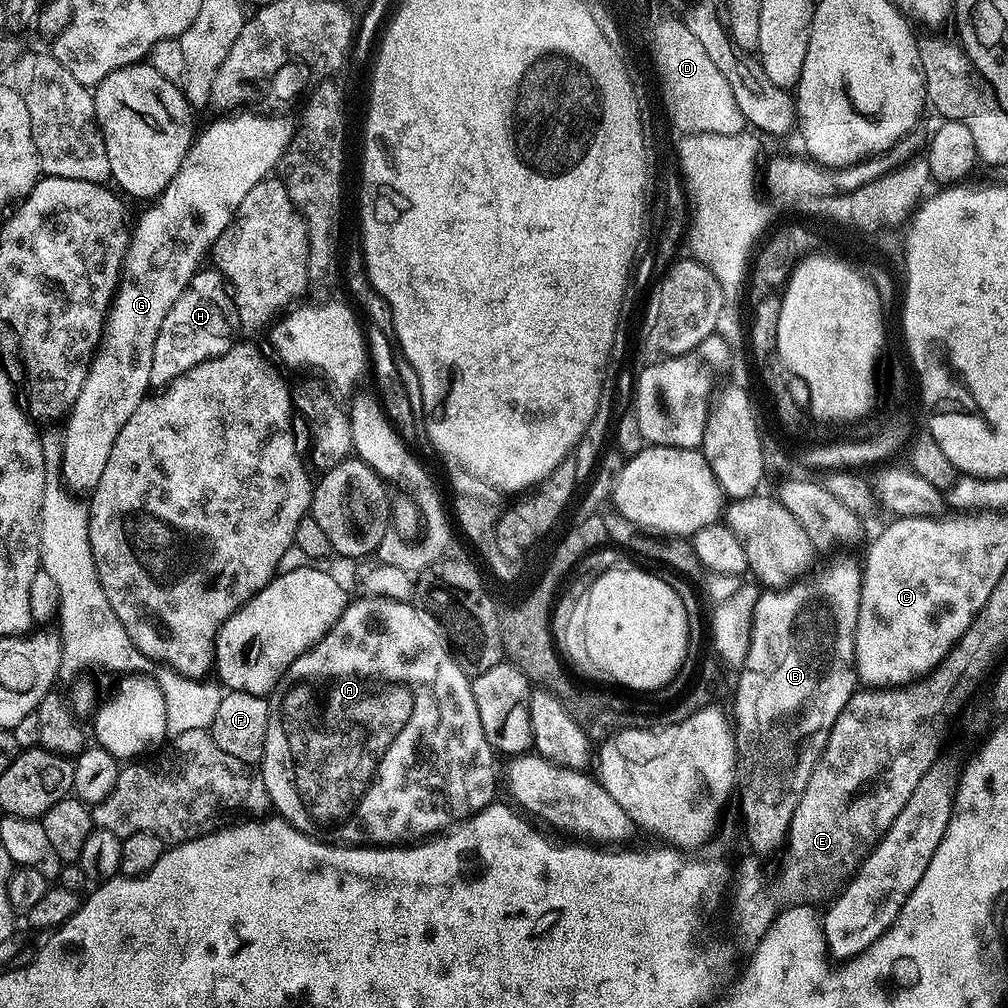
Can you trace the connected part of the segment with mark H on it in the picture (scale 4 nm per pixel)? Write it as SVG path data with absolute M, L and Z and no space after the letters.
M201 269L192 276L186 290L172 304L165 321L162 322L157 341L154 342L154 361L150 370L150 386L153 389L168 387L186 370L226 351L223 345L216 345L236 327L235 308L231 295L226 291L223 276L215 269L206 269Z

